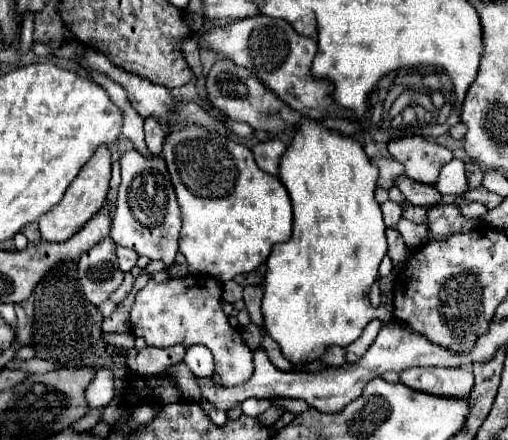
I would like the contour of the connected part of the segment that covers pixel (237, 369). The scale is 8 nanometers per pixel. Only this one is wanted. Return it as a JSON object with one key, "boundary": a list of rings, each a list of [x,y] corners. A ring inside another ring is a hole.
{"boundary":[[[189,274],[185,278],[171,278],[163,284],[149,280],[135,296],[131,308],[131,332],[145,338],[147,346],[157,348],[175,344],[183,344],[185,348],[193,344],[207,346],[215,358],[215,376],[211,376],[211,380],[221,386],[243,384],[253,374],[251,348],[243,340],[241,332],[229,324],[221,308],[221,284],[211,276]]]}

